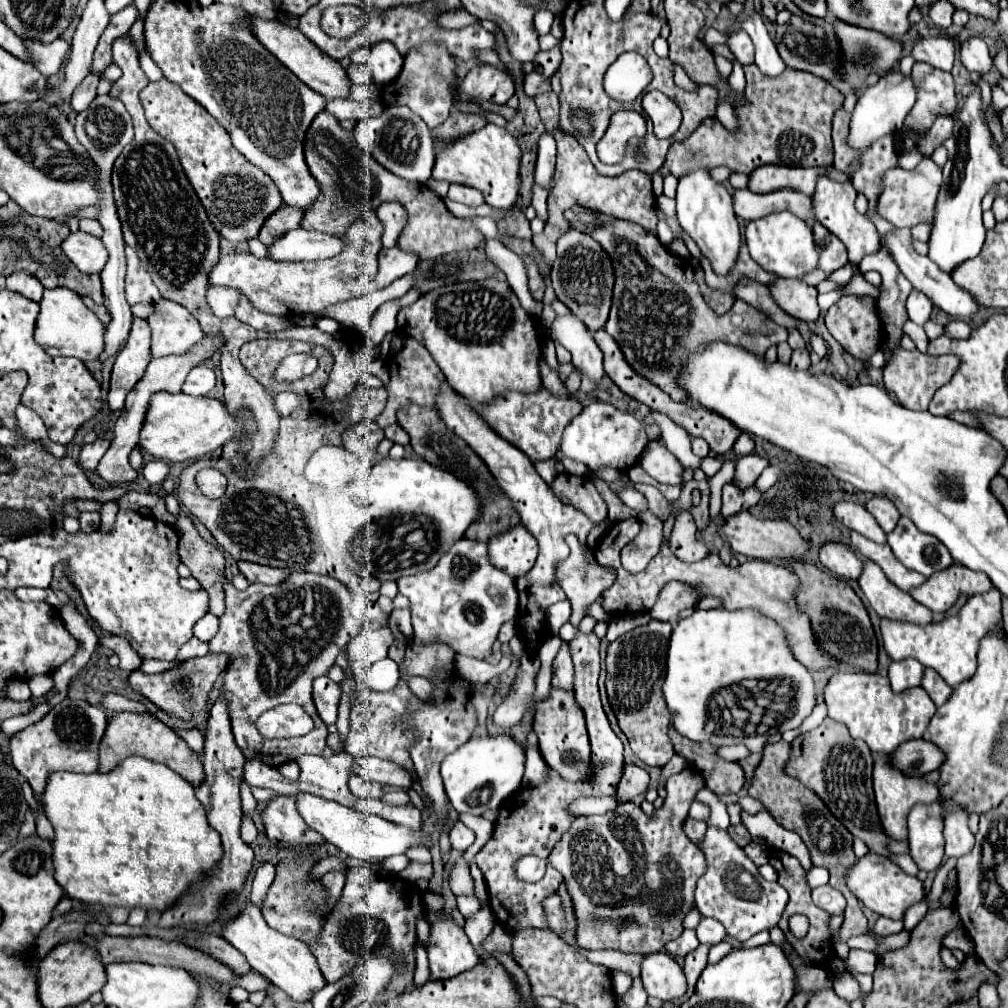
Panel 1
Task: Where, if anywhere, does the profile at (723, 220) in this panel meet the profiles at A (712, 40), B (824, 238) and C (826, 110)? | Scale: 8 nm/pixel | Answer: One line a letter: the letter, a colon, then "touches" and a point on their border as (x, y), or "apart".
A: apart
B: apart
C: touches (692, 168)

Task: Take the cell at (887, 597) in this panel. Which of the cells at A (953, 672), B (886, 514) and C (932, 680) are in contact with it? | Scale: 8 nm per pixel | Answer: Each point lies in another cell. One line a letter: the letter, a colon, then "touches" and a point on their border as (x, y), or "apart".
A: touches (908, 621)
B: apart
C: apart

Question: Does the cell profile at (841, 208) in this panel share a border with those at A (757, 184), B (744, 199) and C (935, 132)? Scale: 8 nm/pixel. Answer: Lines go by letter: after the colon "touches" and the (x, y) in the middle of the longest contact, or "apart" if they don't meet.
A: touches (829, 177)
B: touches (811, 208)
C: apart

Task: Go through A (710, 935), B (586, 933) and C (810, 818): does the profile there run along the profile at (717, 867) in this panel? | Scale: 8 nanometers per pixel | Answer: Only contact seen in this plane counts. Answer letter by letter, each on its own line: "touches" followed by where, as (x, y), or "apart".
A: touches (717, 921)
B: touches (700, 875)
C: apart

